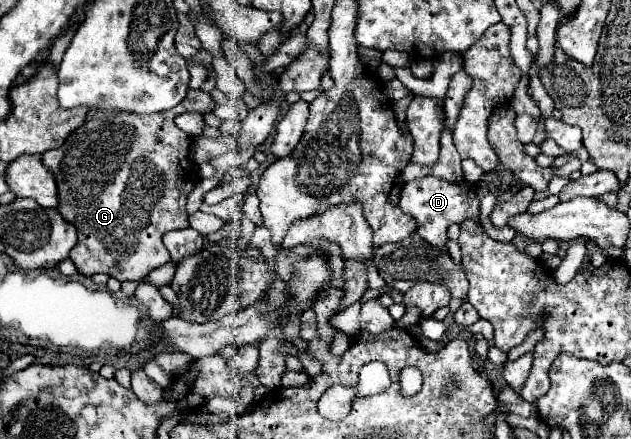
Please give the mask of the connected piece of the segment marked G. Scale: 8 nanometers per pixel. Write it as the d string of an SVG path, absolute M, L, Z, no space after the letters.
M187 91L187 97L175 109L151 115L95 111L59 149L41 155L41 163L55 175L59 187L57 211L67 217L79 233L79 241L71 249L71 261L77 265L79 273L87 277L93 273L107 273L119 281L143 281L153 269L169 261L169 251L161 241L163 231L185 229L189 225L185 203L187 195L199 183L199 167L197 163L193 167L189 155L193 139L183 135L175 125L175 117L187 111L211 113L213 109L215 101L209 93Z

